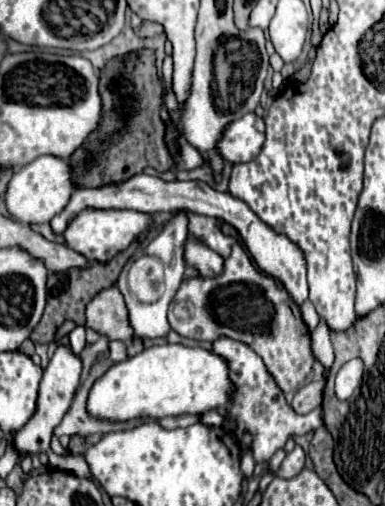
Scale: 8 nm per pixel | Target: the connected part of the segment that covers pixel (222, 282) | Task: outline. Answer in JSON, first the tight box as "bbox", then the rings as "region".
{"bbox":[168,243,314,393],"region":[[[234,243],[218,277],[190,277],[182,281],[170,303],[168,323],[178,335],[196,341],[230,337],[246,343],[264,359],[268,371],[284,393],[296,391],[314,365],[310,331],[300,315],[300,307],[274,277],[254,265],[252,257],[240,243]]]}

